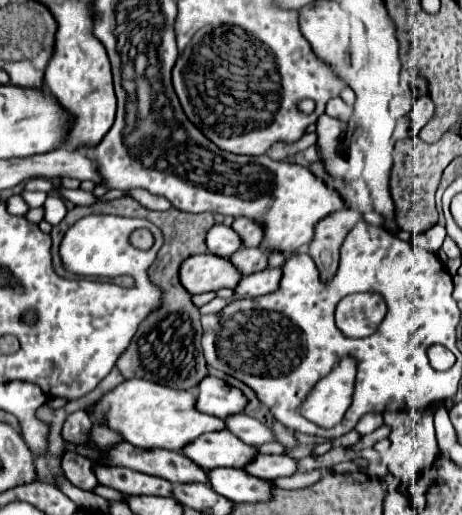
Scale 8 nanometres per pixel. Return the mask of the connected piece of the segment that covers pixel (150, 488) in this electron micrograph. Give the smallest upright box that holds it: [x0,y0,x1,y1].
[98,467,172,495]

